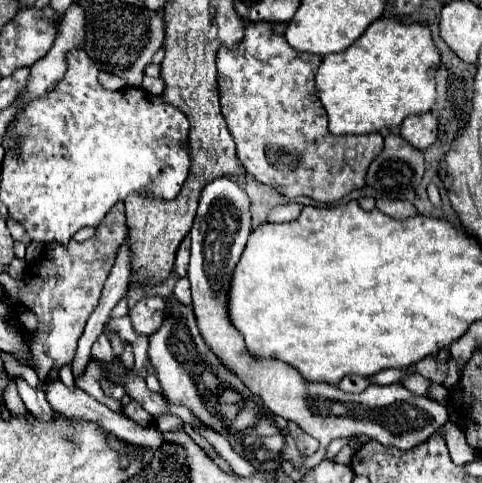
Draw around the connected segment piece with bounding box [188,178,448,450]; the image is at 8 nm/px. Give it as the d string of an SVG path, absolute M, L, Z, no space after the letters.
M218 178L202 190L190 236L192 256L188 278L200 334L218 360L222 360L222 364L234 376L238 376L254 396L262 398L268 410L290 422L296 422L306 434L318 440L330 438L332 442L336 438L366 434L384 446L396 446L400 450L410 450L426 442L428 436L444 426L448 420L444 408L436 400L414 396L402 384L370 384L360 394L346 394L326 382L306 382L294 366L282 360L254 358L248 354L244 336L228 318L228 290L232 274L250 236L250 200L238 182L230 178Z

